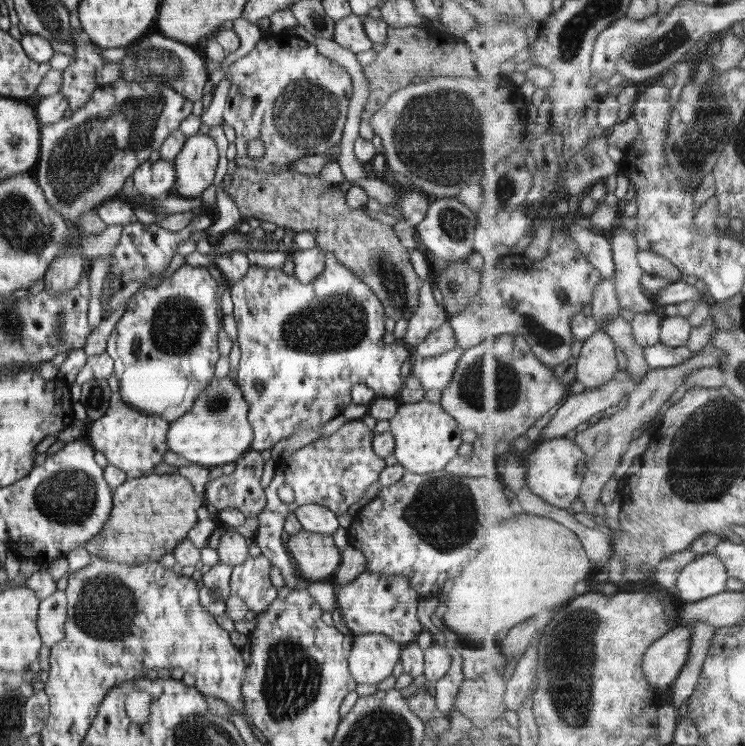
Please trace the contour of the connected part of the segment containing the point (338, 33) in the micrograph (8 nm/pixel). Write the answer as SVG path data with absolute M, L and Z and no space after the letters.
M356 13L335 21L334 40L353 53L372 48L373 42L364 31L363 18Z

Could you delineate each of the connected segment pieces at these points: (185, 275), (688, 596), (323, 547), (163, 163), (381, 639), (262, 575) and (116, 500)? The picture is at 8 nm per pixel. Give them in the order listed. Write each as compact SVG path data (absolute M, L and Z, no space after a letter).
M184 264L156 288L137 290L107 340L106 352L114 359L114 375L124 402L148 415L159 415L169 423L184 416L198 394L214 378L218 352L218 285L206 267Z
M718 553L700 555L682 571L679 595L685 602L704 601L729 590L729 567Z
M304 529L289 536L287 550L298 577L309 582L334 576L341 561L331 535Z
M162 159L156 162L144 162L136 168L131 177L136 193L167 199L174 193L174 186L176 186L175 162Z
M382 634L353 636L349 672L357 684L379 684L392 674L401 657L400 644Z
M264 555L248 556L233 568L229 581L232 594L244 598L246 607L255 614L266 611L277 598L277 589L270 579L271 562Z
M151 472L140 478L127 478L112 494L110 517L85 548L91 555L128 565L160 561L161 556L172 553L196 526L196 510L205 504L204 497L196 494L188 478L180 473L158 475Z

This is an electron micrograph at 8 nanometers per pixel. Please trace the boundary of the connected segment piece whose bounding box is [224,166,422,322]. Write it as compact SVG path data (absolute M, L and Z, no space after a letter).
M238 166L232 176L231 185L224 190L236 203L242 220L254 217L284 227L285 230L289 229L296 233L307 231L316 235L317 247L324 252L332 252L340 264L346 266L352 274L362 278L362 282L370 286L372 292L382 301L386 316L393 318L395 322L400 318L410 320L420 303L422 285L410 263L410 252L402 245L393 226L371 218L366 213L366 206L352 209L346 203L347 192L342 192L336 185L338 184L328 185L321 181L320 173L299 174L288 171L262 174L257 170Z

